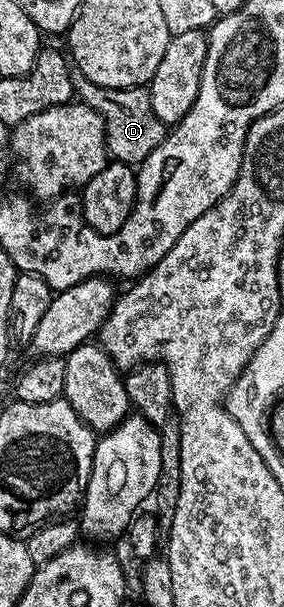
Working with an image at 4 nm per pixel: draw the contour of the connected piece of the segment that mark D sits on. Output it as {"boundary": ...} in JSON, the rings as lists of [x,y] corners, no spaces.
{"boundary":[[[75,74],[74,94],[81,102],[96,109],[96,113],[100,113],[106,126],[106,150],[111,160],[141,165],[166,140],[167,124],[162,123],[156,113],[152,113],[150,92],[145,86],[121,87],[112,91],[88,81],[88,77]]]}

